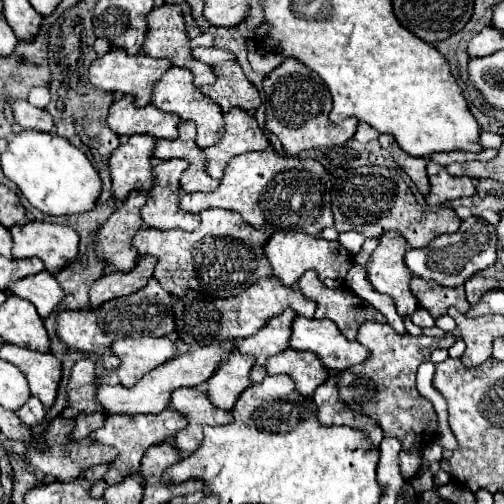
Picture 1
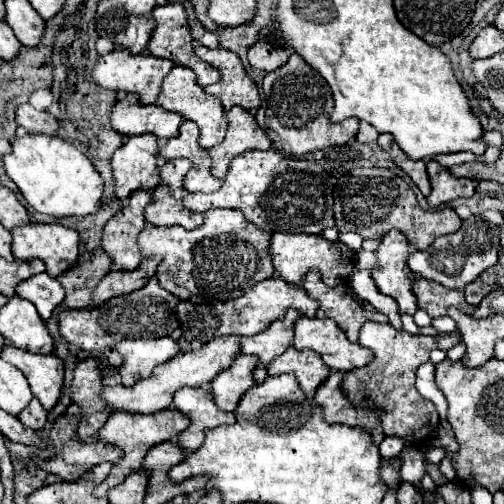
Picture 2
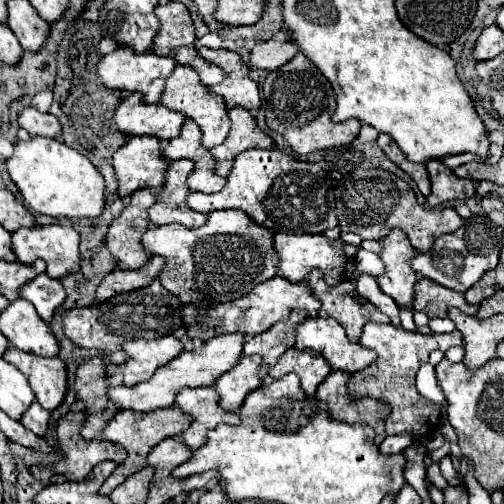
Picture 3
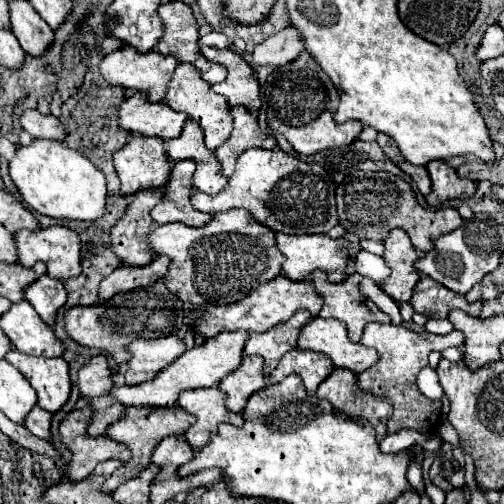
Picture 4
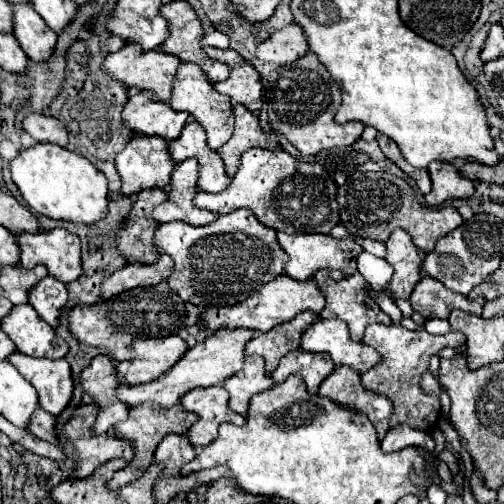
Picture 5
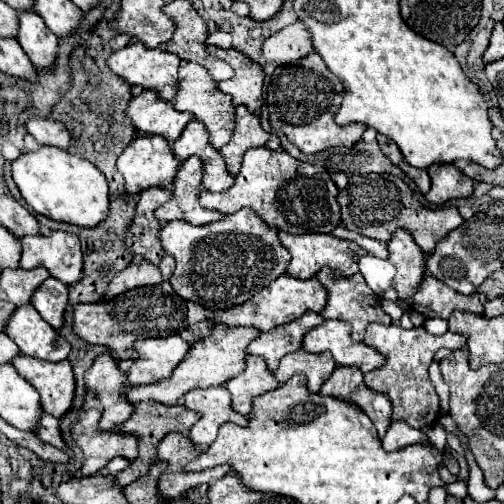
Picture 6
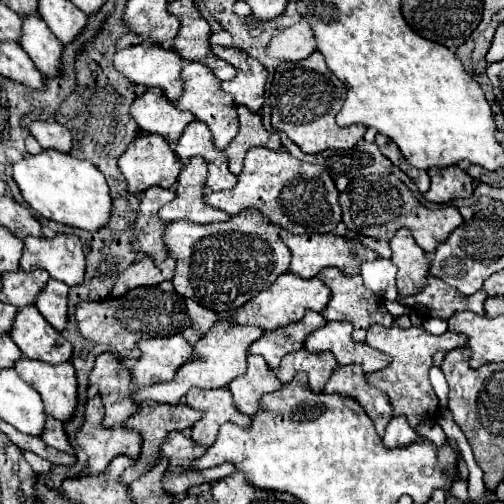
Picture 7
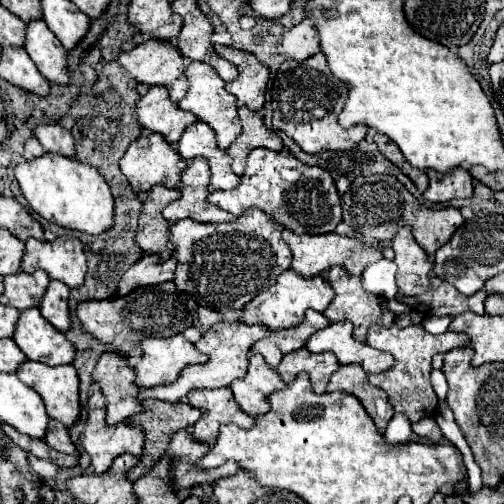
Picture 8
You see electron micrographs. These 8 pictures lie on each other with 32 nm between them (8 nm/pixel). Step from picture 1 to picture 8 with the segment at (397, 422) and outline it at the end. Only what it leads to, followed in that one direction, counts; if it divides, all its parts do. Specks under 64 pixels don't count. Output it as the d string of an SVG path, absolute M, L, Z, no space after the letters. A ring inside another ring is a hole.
M410 324L408 328L398 328L398 326L390 326L390 328L382 328L382 326L372 326L368 330L368 342L372 348L376 350L384 350L390 352L394 356L394 368L382 374L370 374L370 384L382 388L388 394L388 400L394 408L394 412L404 412L410 422L418 422L424 416L432 416L436 412L436 402L438 396L432 388L430 382L430 372L432 372L432 356L438 352L448 352L456 346L464 346L470 342L470 338L466 334L458 334L458 332L444 332L438 336L432 336L430 332L424 330L422 324Z

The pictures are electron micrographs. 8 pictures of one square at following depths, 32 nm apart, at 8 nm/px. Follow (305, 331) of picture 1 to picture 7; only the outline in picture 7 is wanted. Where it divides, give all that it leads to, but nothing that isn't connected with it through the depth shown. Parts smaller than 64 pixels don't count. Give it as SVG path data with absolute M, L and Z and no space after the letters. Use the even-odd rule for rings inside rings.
M328 322L326 328L318 328L306 340L308 352L332 352L338 364L364 364L364 372L378 372L390 364L390 356L370 348L368 344L352 340L350 322Z

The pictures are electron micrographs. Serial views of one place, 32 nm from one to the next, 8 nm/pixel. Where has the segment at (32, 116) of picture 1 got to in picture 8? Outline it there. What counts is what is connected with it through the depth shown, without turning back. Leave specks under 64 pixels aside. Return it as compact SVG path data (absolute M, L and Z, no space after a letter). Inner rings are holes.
M60 124L40 126L40 128L34 130L34 136L40 140L40 144L44 146L46 152L62 154L62 156L68 156L68 158L76 156L76 152L74 152L74 138Z

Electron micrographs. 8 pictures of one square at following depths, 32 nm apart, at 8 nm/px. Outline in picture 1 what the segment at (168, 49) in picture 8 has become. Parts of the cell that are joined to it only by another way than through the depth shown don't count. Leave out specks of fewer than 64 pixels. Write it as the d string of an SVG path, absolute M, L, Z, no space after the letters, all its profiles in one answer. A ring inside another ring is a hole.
M112 48L108 54L100 56L88 76L90 76L90 82L96 86L96 88L102 88L102 90L108 90L108 92L120 92L120 94L130 94L136 98L136 106L146 106L152 102L152 94L154 94L154 86L160 82L162 74L172 66L170 60L158 60L158 58L150 58L150 56L142 56L142 54L136 54L136 56L130 56L126 54L124 50L118 50L118 48Z

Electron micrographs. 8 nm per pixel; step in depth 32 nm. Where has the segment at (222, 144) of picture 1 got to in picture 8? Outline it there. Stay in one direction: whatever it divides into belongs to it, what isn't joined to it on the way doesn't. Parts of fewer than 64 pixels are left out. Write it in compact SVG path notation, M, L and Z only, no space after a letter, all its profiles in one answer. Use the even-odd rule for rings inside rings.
M242 106L240 110L240 120L242 120L242 134L232 142L232 146L226 150L232 156L232 170L242 176L246 168L246 158L250 150L254 148L270 148L270 150L282 150L282 140L278 138L276 132L270 132L258 112L252 112L250 108Z

